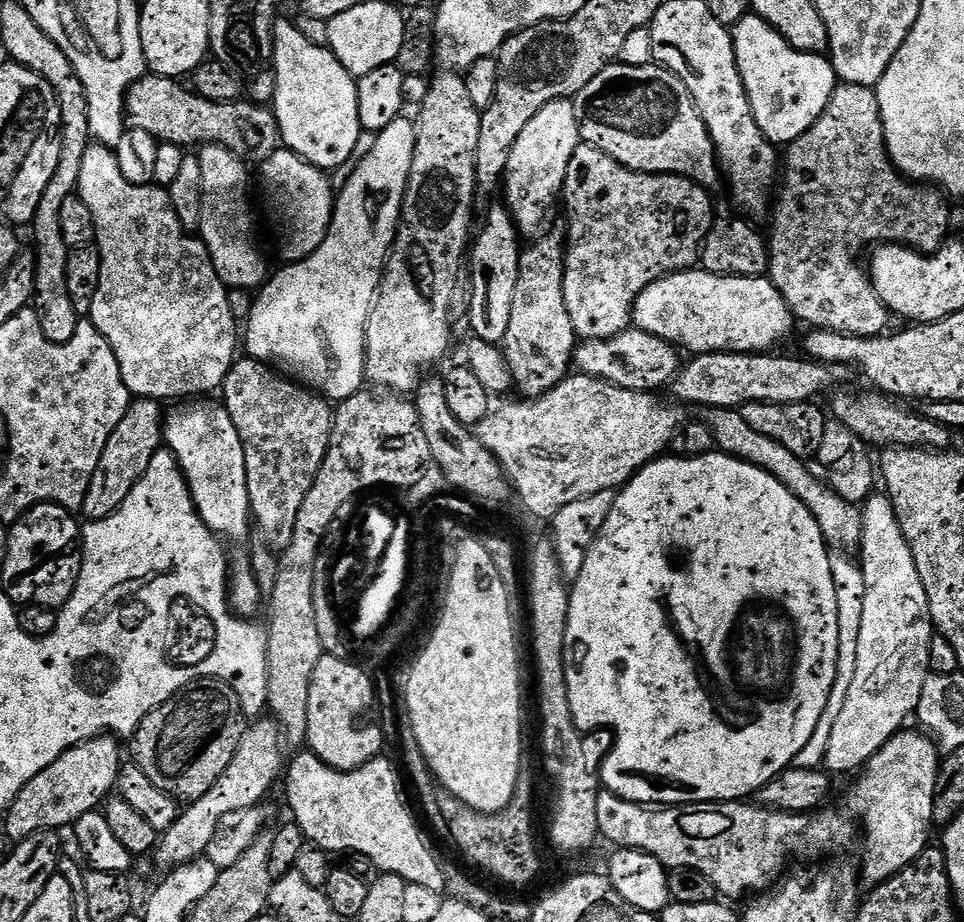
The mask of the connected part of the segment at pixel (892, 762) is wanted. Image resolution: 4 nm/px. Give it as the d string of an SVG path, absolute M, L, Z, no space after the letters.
M901 730L890 738L890 742L886 742L886 746L882 746L882 750L878 750L878 754L874 754L874 758L870 758L870 762L865 764L859 773L856 785L852 788L852 793L848 796L848 808L857 816L858 819L864 820L864 872L862 868L862 876L869 880L869 885L875 886L884 883L892 876L897 876L910 862L914 862L914 858L918 858L918 854L922 854L925 848L929 847L928 831L934 828L932 815L934 814L934 786L938 778L938 770L940 769L940 761L942 754L936 748L936 744L932 741L931 736L923 731L908 732L909 730Z

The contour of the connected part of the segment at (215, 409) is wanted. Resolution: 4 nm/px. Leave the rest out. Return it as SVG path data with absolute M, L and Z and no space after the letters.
M192 398L169 408L172 409L167 409L164 418L164 444L180 463L196 513L211 532L225 541L246 539L252 514L248 505L246 454L230 414L223 403L215 404L212 398Z

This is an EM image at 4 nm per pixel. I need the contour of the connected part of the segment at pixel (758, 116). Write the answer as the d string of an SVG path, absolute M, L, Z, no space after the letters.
M755 14L742 18L731 33L736 65L758 130L774 145L794 143L818 122L834 94L838 81L831 59L815 52L797 52Z

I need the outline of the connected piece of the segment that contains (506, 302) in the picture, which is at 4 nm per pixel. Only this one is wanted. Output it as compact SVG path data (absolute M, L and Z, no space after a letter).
M507 207L492 208L484 225L479 225L470 248L470 268L472 264L472 328L475 339L485 340L491 344L503 345L506 330L510 330L510 310L514 310L514 290L518 287L518 266L522 251L522 237L512 220L512 214Z

